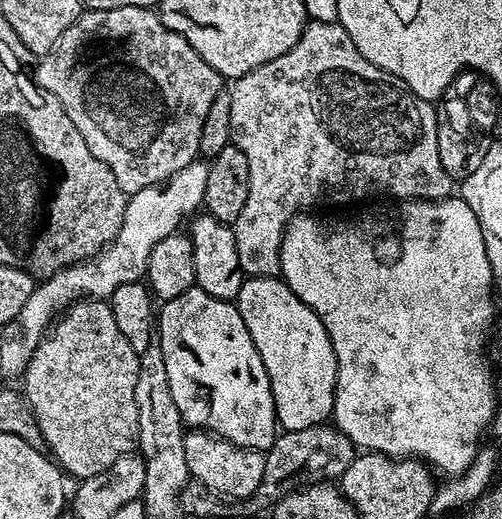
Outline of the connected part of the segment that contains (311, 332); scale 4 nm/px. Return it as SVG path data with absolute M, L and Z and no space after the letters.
M244 277L241 292L237 299L241 320L253 336L253 344L265 364L269 384L275 401L275 416L283 430L301 430L310 426L322 426L332 417L335 409L335 385L337 384L337 356L325 332L325 324L300 298L287 287L282 277L248 278Z

